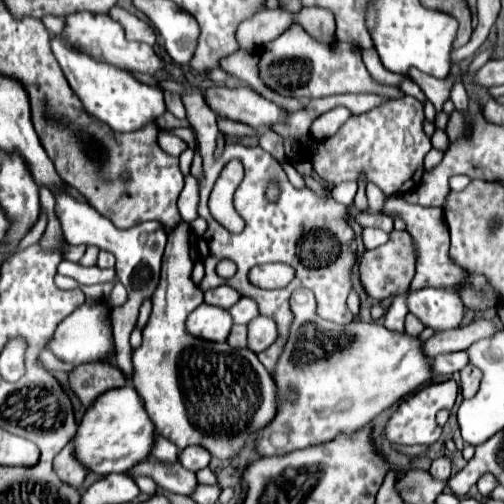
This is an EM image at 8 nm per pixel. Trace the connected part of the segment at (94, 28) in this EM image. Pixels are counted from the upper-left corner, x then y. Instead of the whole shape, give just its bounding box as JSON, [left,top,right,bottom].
[61,11,165,77]

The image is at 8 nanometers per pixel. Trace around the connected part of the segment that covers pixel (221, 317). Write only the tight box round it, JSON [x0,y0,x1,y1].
[187,305,233,341]

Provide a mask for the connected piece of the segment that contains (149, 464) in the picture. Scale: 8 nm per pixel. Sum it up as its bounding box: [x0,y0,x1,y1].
[133,459,199,497]

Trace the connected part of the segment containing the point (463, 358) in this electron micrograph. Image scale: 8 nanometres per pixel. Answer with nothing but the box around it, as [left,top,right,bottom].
[433,351,469,375]

